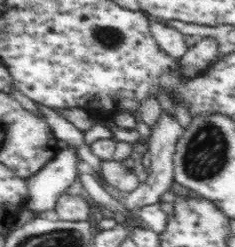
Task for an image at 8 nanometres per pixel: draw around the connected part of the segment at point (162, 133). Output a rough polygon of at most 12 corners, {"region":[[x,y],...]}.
{"region":[[163,109],[148,137],[152,172],[125,205],[159,202],[174,181],[173,154],[184,127]]}

